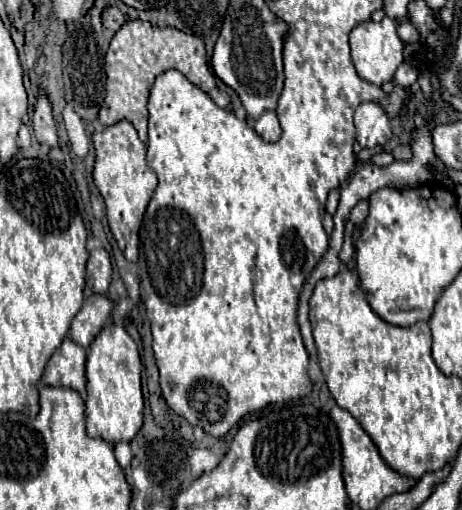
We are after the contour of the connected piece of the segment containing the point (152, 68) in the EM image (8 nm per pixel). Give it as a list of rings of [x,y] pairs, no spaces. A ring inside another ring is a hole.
[[[128,21],[124,23],[112,37],[112,43],[106,51],[106,99],[100,107],[98,121],[102,125],[114,125],[122,119],[130,121],[138,137],[146,143],[146,123],[148,123],[148,95],[150,87],[154,83],[154,77],[166,69],[178,69],[190,83],[200,87],[218,107],[226,109],[230,105],[230,97],[220,89],[214,73],[208,67],[206,61],[206,49],[202,39],[196,35],[188,35],[184,31],[178,31],[176,27],[152,27],[148,21]]]

